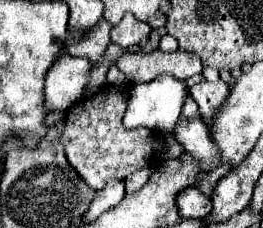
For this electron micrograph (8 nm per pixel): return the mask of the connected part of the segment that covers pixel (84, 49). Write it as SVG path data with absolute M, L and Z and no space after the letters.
M102 21L98 23L82 41L78 43L70 43L68 53L76 55L76 57L84 57L90 61L90 65L98 65L100 57L104 55L106 47L110 45L110 23Z

